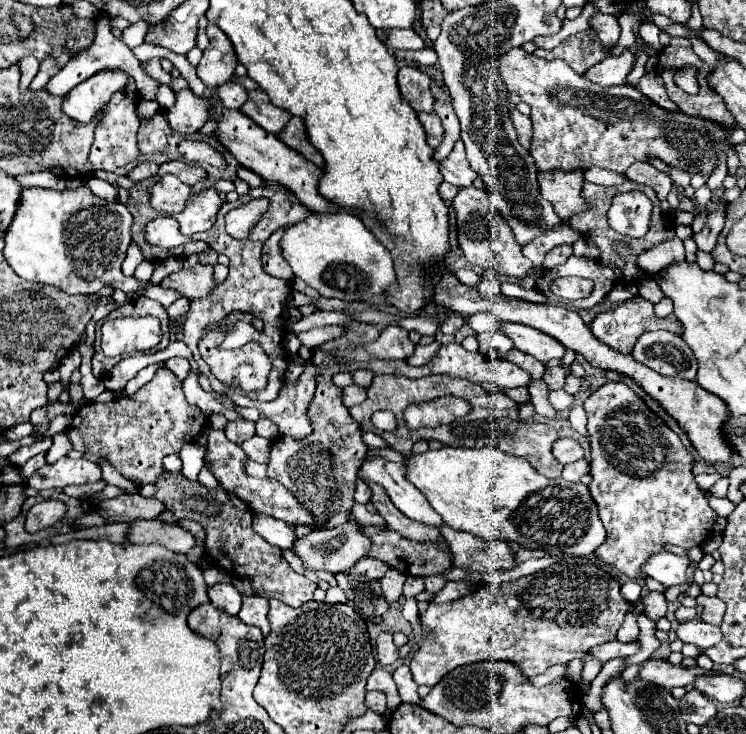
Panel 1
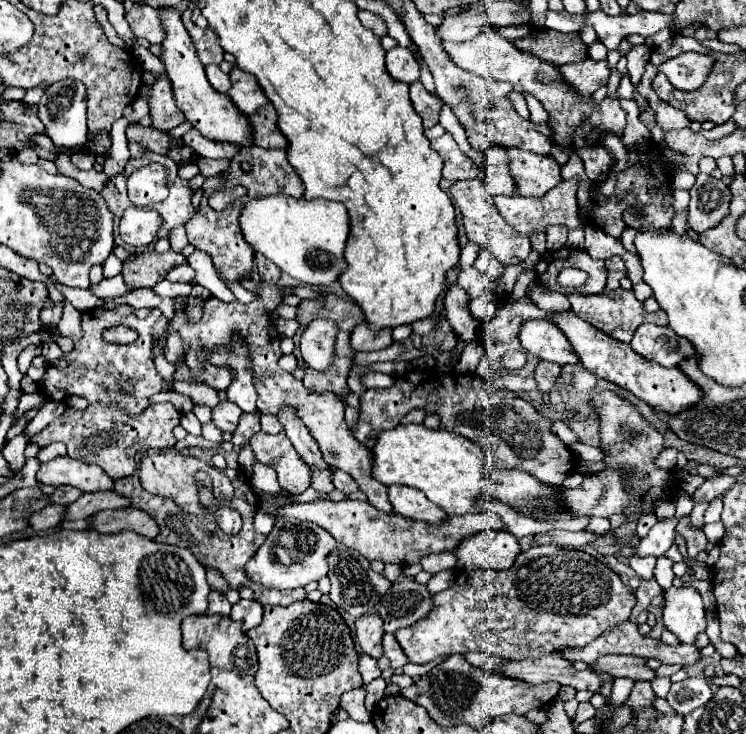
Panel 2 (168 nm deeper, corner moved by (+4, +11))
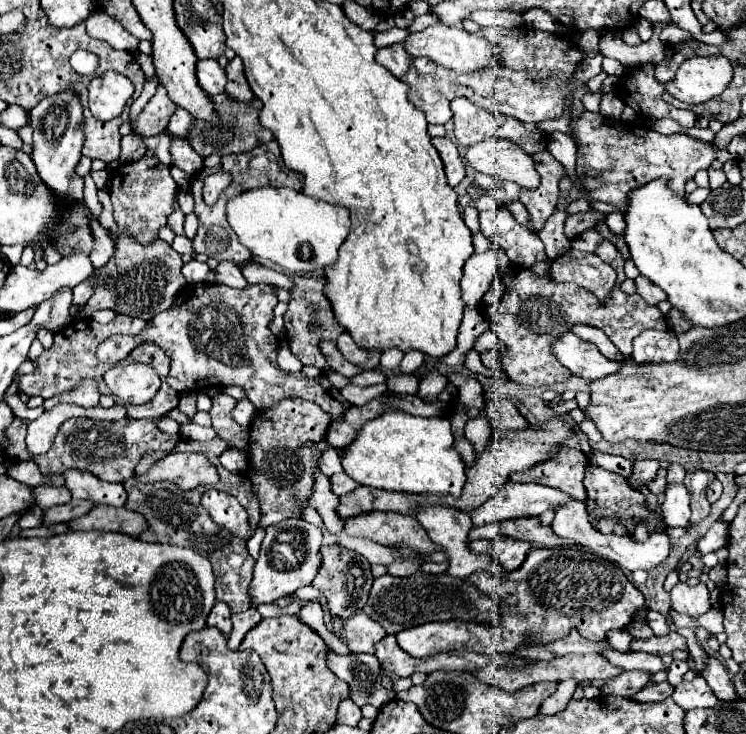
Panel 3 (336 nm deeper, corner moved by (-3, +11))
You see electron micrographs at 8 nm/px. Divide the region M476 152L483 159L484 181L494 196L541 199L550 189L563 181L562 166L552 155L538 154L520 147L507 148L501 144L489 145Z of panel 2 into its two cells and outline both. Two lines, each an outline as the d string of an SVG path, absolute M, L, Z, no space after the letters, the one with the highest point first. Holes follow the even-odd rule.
M493 144L476 152L483 159L483 177L490 193L494 196L519 196L507 146Z
M509 147L508 156L519 196L541 199L563 181L562 166L552 155Z

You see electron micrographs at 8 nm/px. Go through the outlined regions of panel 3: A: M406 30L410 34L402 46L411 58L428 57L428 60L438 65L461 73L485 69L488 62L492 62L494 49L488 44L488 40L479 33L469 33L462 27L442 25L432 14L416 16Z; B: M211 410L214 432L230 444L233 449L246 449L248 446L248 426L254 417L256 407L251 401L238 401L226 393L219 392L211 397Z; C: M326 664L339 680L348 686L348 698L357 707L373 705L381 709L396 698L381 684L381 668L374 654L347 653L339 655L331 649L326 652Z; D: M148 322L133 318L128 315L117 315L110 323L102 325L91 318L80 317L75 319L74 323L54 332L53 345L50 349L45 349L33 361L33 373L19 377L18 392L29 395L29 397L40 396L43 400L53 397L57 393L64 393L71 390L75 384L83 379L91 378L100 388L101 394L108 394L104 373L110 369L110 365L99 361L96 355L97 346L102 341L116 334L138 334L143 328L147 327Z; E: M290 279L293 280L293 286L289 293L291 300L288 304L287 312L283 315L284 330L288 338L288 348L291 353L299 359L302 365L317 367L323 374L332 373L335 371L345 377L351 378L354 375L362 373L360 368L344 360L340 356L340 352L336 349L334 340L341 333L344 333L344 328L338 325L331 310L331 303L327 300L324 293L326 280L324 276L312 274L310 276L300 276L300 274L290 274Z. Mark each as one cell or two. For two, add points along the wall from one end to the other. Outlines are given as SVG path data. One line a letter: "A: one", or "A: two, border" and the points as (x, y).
A: two, border (438, 23), (429, 24), (422, 30), (410, 34)
B: two, border (238, 402), (234, 405), (231, 416), (235, 421), (247, 428)
C: one
D: one
E: two, border (333, 340), (324, 338), (317, 346), (324, 361), (332, 370)

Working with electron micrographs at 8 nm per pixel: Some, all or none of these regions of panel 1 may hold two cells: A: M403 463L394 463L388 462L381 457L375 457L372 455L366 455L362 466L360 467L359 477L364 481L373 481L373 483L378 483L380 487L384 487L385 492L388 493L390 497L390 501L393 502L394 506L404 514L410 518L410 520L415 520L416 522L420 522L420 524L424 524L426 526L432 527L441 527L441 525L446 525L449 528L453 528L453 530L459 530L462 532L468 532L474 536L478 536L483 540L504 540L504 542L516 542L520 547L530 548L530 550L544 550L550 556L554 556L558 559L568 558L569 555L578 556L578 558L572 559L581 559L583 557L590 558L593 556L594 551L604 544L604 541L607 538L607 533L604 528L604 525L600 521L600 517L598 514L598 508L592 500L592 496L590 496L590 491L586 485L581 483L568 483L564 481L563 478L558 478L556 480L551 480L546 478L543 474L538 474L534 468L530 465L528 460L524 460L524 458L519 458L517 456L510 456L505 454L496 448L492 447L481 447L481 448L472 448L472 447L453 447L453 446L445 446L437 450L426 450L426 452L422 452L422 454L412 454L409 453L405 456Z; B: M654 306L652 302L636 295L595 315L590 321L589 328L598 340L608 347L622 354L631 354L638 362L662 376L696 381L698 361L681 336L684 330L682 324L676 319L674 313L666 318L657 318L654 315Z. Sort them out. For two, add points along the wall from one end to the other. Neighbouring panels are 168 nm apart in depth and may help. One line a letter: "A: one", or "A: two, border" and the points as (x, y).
A: two, border (403, 463), (404, 476), (424, 496), (429, 505), (440, 516), (443, 524)
B: two, border (680, 335), (665, 329), (645, 331), (635, 341), (631, 353)

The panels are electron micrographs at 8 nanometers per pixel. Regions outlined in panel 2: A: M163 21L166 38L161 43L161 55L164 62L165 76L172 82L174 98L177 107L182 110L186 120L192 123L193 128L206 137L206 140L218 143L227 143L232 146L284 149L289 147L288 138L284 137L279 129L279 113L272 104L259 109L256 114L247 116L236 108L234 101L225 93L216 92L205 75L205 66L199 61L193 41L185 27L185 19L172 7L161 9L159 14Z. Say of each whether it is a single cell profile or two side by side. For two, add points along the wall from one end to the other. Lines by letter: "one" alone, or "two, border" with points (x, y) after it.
A: two, border (249, 116), (248, 119), (252, 128), (252, 144)

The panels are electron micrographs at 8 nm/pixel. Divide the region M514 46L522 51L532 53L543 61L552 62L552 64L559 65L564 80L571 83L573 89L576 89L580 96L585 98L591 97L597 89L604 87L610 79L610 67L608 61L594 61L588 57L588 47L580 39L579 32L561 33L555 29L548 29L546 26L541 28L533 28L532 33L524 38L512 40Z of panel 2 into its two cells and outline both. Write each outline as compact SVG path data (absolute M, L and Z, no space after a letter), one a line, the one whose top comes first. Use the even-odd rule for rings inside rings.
M546 26L534 27L528 36L514 39L512 43L522 51L532 53L532 56L559 66L584 61L589 54L579 32L561 33Z
M588 57L584 61L559 66L567 83L571 83L580 96L591 97L597 89L604 87L610 79L608 61L594 61Z

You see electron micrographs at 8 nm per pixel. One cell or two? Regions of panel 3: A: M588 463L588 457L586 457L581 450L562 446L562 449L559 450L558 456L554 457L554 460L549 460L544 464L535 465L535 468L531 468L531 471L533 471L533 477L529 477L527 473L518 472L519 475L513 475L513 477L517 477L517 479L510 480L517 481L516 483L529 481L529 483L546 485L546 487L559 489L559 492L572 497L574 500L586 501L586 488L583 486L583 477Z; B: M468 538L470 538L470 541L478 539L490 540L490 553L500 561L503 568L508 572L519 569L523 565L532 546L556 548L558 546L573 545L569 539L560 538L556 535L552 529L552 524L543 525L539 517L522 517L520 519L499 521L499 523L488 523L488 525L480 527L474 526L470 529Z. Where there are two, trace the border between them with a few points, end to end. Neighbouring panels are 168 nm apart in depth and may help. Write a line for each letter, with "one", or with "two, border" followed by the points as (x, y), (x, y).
A: one
B: two, border (489, 539), (502, 534), (527, 540), (532, 545)

